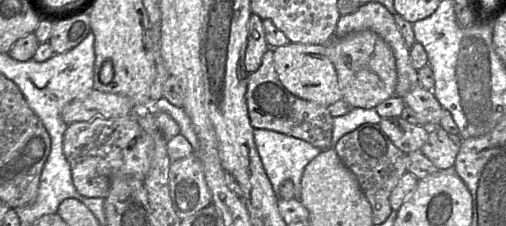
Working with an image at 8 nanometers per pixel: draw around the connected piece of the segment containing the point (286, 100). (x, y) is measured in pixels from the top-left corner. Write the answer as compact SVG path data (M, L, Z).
M267 49L260 67L248 75L246 103L251 125L254 129L272 130L302 139L321 151L330 148L334 118L326 106L299 98L284 88L274 68L273 49Z

